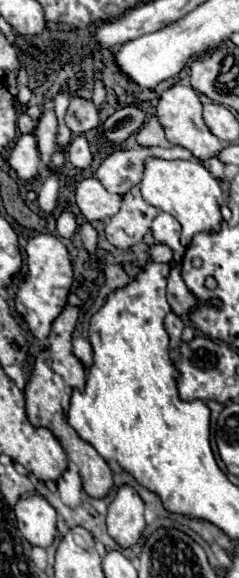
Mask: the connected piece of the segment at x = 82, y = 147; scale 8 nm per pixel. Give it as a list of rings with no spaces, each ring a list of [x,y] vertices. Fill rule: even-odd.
[[[78,135],[70,147],[68,147],[68,161],[74,165],[74,167],[90,167],[92,163],[92,153],[88,149],[88,141],[86,137]]]

